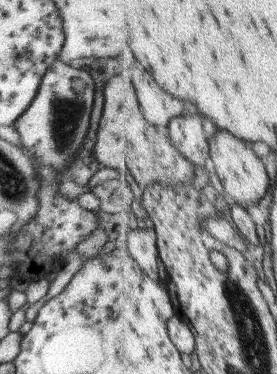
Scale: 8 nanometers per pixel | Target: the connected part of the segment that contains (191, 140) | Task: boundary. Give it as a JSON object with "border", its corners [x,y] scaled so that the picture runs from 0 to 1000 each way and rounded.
{"border":[[[715,299],[628,316],[606,348],[621,374],[646,388],[650,406],[664,406],[722,449],[751,444],[765,417],[762,374],[736,353],[736,316]]]}

